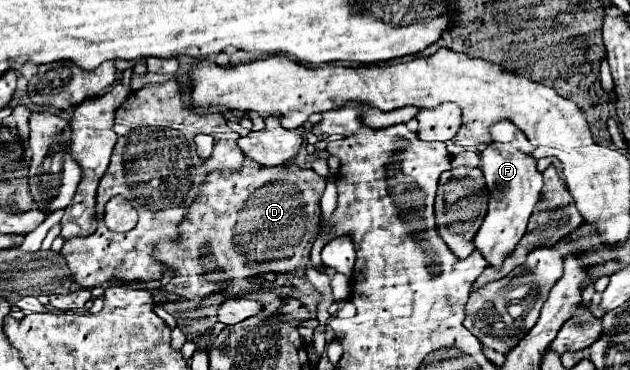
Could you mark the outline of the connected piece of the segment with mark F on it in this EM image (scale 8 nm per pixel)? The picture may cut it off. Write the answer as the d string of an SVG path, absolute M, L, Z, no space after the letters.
M498 121L488 131L492 141L482 151L480 169L486 179L490 201L488 213L474 237L474 243L488 265L500 267L504 257L512 253L526 231L528 217L532 215L542 193L542 173L536 169L536 159L530 155L534 147L528 143L528 139L524 139L524 133L512 121Z

